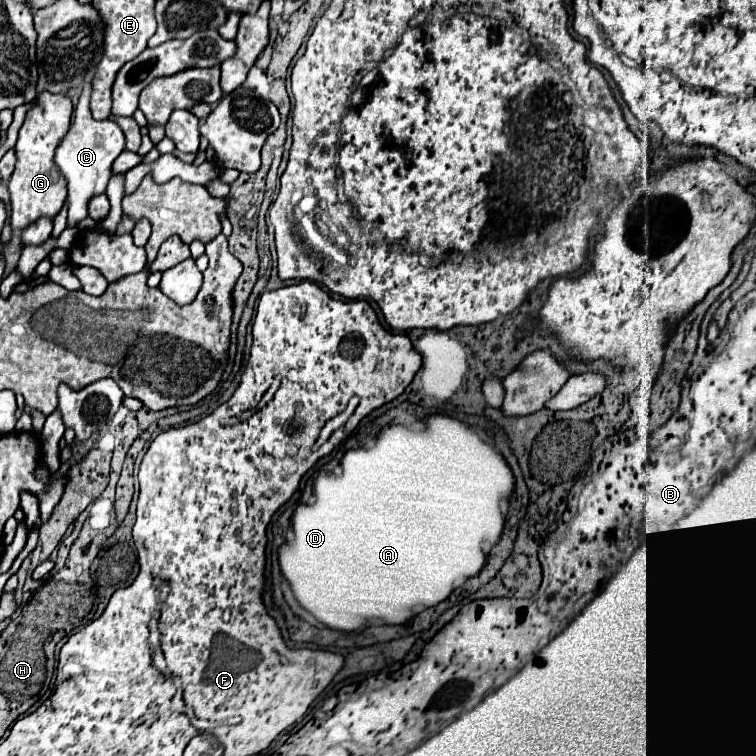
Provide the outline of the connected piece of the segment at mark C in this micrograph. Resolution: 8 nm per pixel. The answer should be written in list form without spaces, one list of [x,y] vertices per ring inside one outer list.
[[[85,84],[83,94],[75,106],[75,118],[71,122],[71,128],[65,134],[65,138],[59,142],[57,154],[55,154],[55,162],[61,168],[63,176],[67,178],[67,186],[69,186],[67,226],[77,226],[79,220],[87,218],[89,198],[105,192],[105,186],[111,178],[111,164],[125,148],[125,138],[117,122],[113,122],[111,118],[101,120],[101,122],[93,120],[91,110],[89,110],[89,94],[91,94],[91,84]]]

